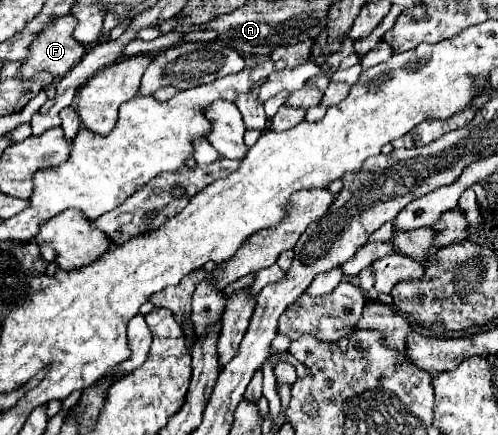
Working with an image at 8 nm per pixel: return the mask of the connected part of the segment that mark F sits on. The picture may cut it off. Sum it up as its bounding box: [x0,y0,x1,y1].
[21,16,87,80]

